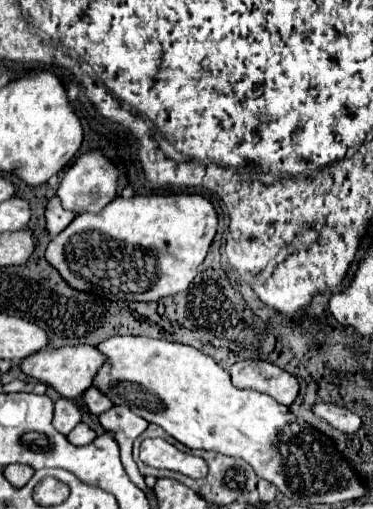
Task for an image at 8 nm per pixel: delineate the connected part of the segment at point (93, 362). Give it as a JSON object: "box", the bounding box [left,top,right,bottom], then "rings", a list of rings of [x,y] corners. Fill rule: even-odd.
{"box":[22,345,106,399],"rings":[[[76,345],[76,347],[62,347],[62,349],[44,349],[38,351],[26,361],[22,361],[22,371],[50,387],[54,387],[66,399],[78,399],[86,389],[94,385],[94,377],[98,369],[106,363],[106,355],[98,353],[98,349],[90,345]]]}

